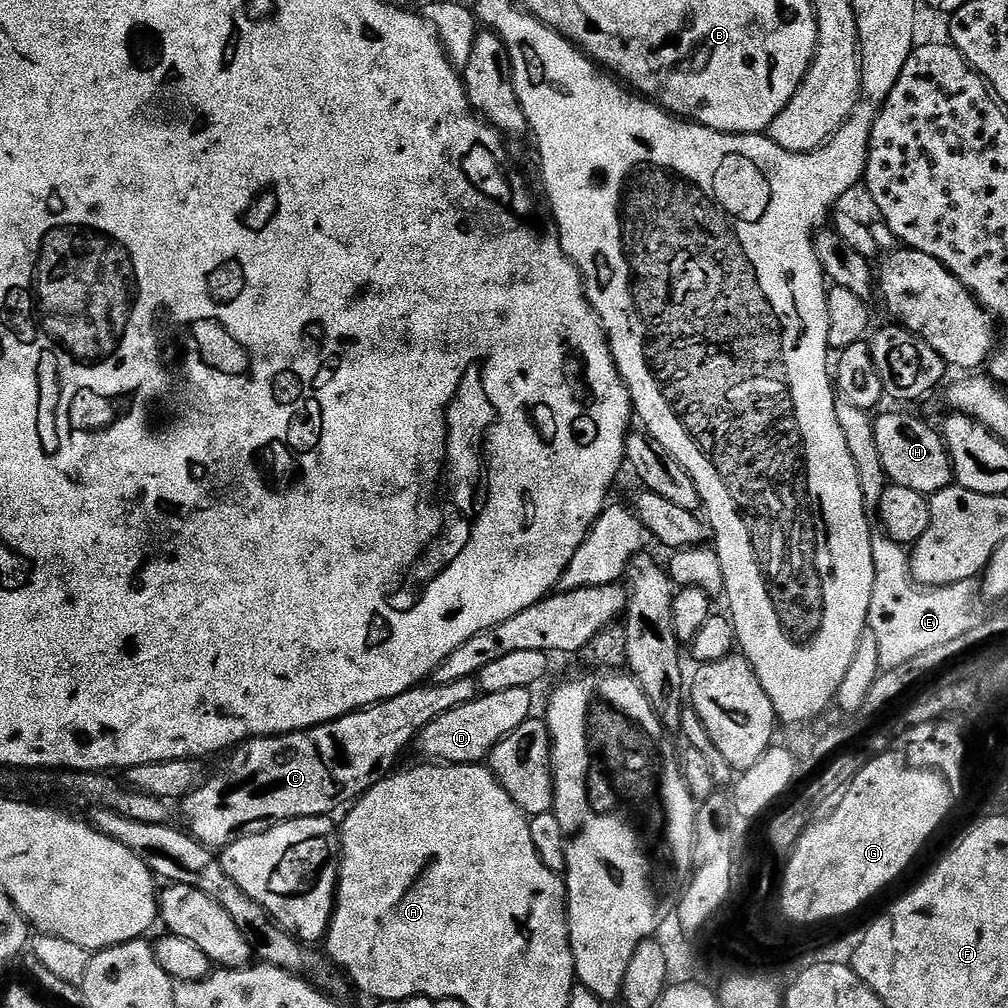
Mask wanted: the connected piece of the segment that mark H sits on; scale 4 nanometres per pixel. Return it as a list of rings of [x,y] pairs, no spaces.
[[[881,411],[875,417],[876,445],[878,446],[878,458],[882,458],[884,475],[891,483],[898,486],[906,486],[915,492],[931,494],[940,492],[953,483],[952,459],[948,456],[948,446],[944,443],[944,437],[939,431],[936,432],[928,424],[923,424],[916,416],[903,416],[900,412]]]

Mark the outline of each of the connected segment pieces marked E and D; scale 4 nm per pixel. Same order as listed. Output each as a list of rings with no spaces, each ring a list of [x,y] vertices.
[[[876,534],[872,538],[872,553],[874,554],[874,590],[870,594],[870,610],[868,611],[867,631],[878,638],[878,662],[883,671],[894,671],[911,659],[925,654],[934,646],[945,645],[961,637],[978,621],[976,608],[972,605],[972,592],[967,583],[951,584],[945,588],[926,588],[917,584],[912,577],[912,562],[907,547],[894,542],[887,534]]]
[[[527,688],[498,690],[477,695],[475,700],[466,702],[446,714],[436,716],[421,730],[418,745],[432,762],[446,764],[478,764],[487,761],[494,746],[510,735],[522,722],[533,715],[532,695]]]

